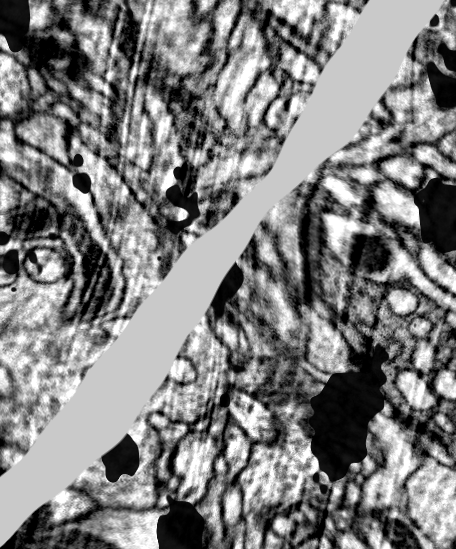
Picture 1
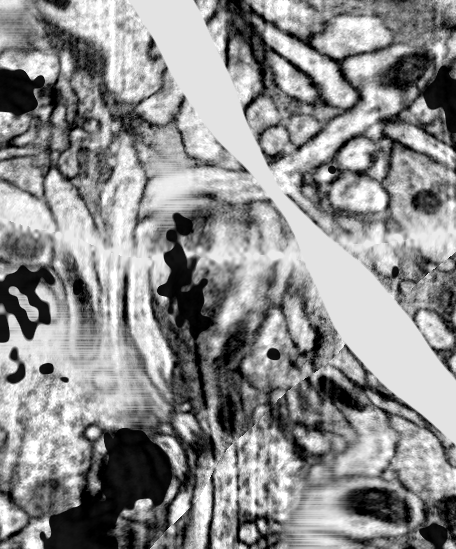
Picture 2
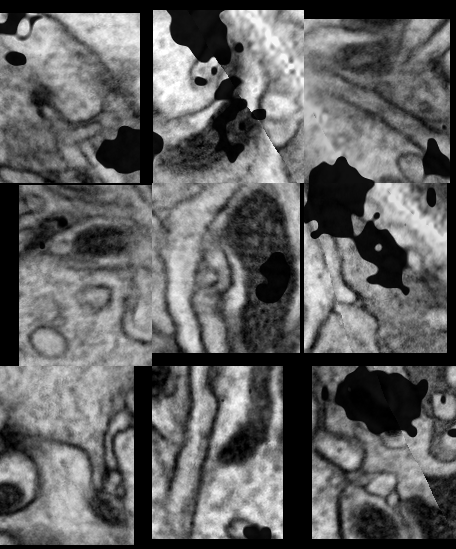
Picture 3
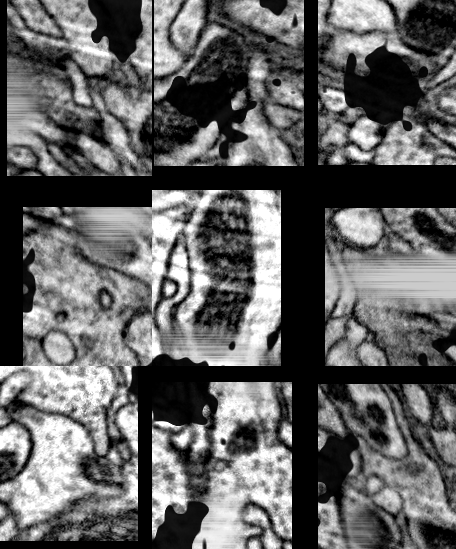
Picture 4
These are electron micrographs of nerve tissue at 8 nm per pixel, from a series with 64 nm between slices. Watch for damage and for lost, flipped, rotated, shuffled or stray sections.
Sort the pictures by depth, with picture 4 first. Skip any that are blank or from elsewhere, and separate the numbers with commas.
4, 3, 2, 1

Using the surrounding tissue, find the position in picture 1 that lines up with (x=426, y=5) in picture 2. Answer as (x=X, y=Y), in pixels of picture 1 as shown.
(x=443, y=36)

